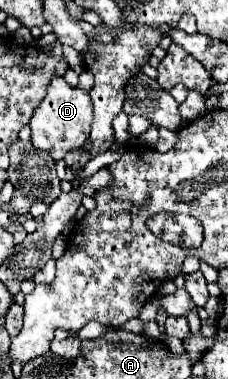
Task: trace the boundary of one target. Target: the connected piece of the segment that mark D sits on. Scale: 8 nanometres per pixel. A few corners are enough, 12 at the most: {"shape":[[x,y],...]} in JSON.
{"shape":[[55,77],[30,120],[34,148],[62,160],[90,136],[89,92]]}

